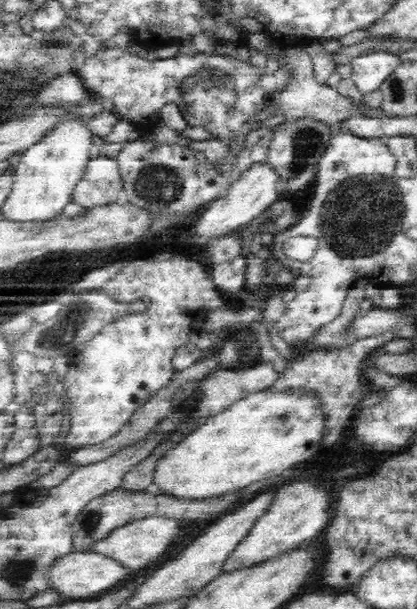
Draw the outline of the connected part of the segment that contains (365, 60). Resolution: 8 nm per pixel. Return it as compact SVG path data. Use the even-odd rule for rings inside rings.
M373 49L366 54L358 54L350 60L352 65L351 77L359 84L363 93L374 90L394 66L399 64L399 56L384 49Z

